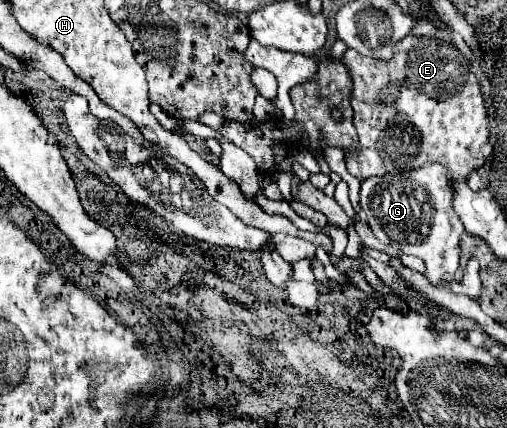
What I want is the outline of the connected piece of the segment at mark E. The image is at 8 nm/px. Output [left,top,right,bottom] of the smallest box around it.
[341,18,489,178]

